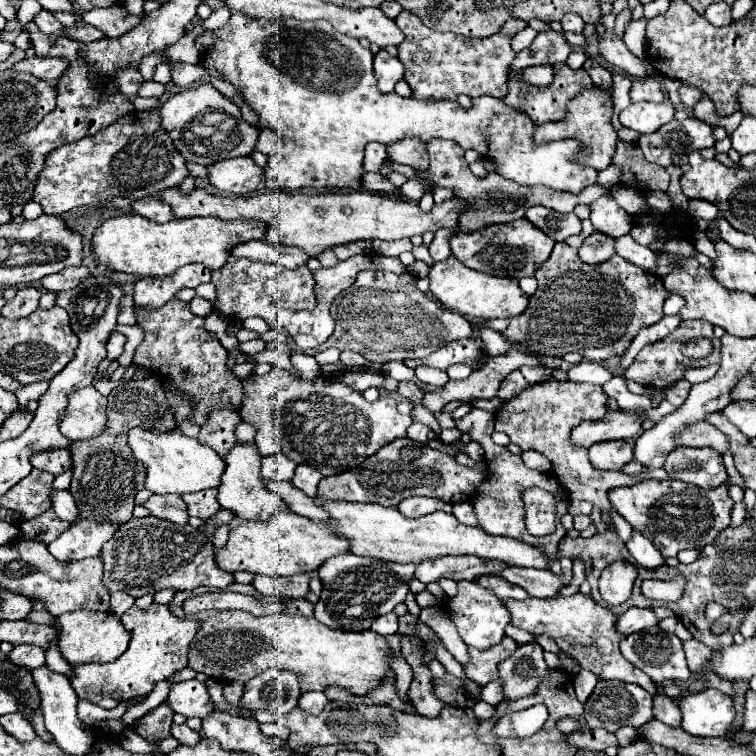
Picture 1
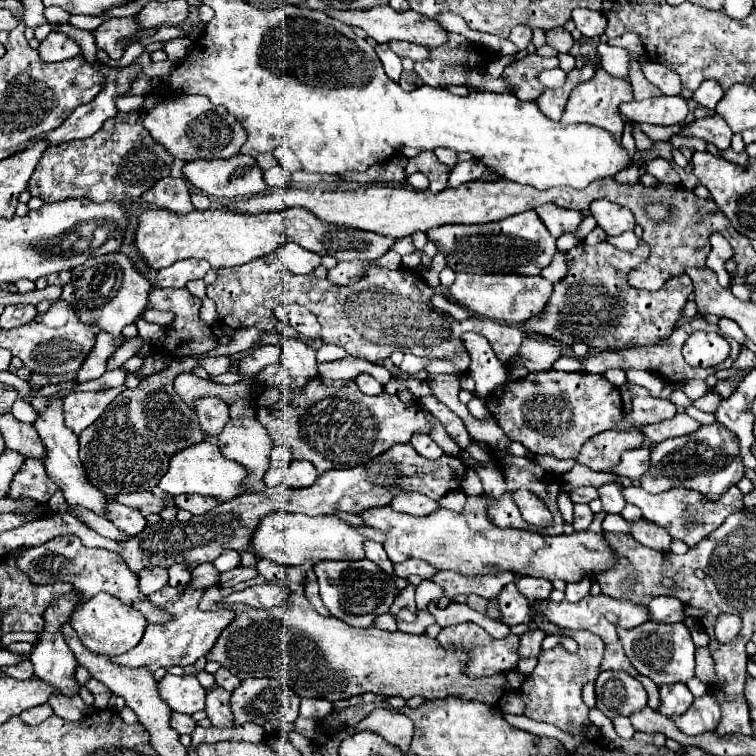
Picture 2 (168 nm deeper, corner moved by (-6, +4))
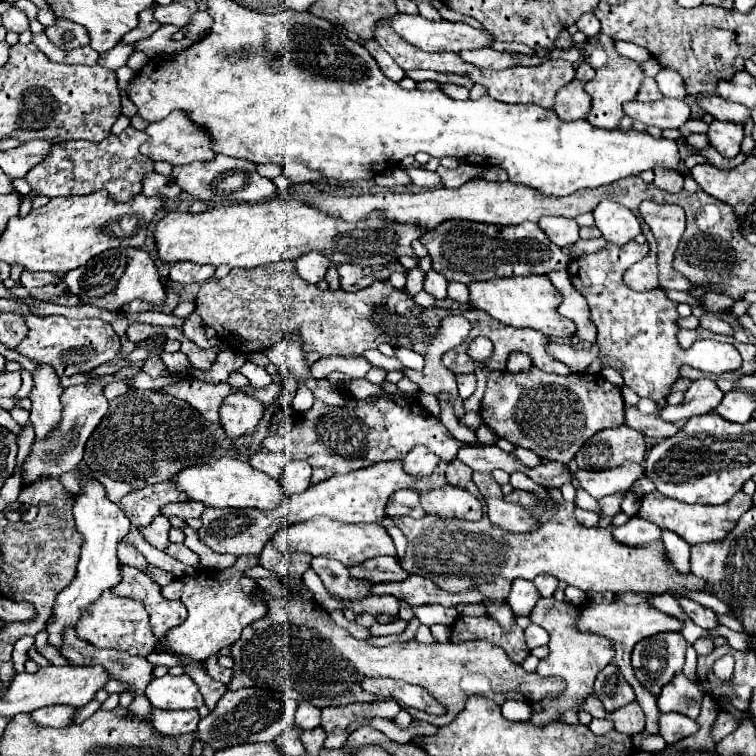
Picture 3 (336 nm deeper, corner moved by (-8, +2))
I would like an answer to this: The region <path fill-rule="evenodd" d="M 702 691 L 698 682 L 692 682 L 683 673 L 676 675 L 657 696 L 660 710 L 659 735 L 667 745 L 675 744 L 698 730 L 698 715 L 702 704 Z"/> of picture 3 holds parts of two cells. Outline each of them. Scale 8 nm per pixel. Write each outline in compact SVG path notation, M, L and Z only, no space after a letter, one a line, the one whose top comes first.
M681 673L660 691L657 696L658 708L660 713L679 712L697 719L704 694L698 682L692 682Z
M679 712L660 713L659 735L667 745L675 744L698 730L698 720L689 718Z

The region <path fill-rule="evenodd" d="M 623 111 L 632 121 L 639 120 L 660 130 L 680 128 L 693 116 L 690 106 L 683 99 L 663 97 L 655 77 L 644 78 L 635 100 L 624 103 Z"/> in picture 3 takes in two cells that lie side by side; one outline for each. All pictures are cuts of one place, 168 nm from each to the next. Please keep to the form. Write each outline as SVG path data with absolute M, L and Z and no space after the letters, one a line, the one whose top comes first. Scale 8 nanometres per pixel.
M645 77L635 99L640 102L648 102L660 100L660 98L663 98L663 95L656 85L655 77Z
M666 97L648 102L640 102L636 99L628 101L624 103L623 111L625 115L632 118L632 121L639 120L646 126L654 126L660 130L680 128L693 116L690 106L683 99Z

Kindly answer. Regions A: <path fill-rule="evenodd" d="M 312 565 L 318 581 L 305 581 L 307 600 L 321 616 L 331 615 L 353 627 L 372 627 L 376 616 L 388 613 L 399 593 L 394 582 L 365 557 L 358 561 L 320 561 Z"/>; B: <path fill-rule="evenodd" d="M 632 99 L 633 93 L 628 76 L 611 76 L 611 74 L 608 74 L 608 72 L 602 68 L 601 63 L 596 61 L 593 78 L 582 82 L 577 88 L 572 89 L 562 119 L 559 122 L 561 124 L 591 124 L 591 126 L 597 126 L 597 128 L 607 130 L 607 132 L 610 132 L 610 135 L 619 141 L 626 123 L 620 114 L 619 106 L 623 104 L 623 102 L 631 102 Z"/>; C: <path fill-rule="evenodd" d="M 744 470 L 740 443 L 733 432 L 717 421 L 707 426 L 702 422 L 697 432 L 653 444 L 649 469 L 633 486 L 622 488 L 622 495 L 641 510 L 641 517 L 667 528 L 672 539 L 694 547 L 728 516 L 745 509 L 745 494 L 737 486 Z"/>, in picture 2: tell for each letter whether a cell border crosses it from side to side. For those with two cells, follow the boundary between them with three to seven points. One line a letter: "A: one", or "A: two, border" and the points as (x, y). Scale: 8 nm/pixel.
A: two, border (317, 582), (320, 599), (330, 614)
B: one
C: two, border (636, 483), (654, 494), (671, 487), (686, 487), (711, 500), (716, 500), (736, 485)

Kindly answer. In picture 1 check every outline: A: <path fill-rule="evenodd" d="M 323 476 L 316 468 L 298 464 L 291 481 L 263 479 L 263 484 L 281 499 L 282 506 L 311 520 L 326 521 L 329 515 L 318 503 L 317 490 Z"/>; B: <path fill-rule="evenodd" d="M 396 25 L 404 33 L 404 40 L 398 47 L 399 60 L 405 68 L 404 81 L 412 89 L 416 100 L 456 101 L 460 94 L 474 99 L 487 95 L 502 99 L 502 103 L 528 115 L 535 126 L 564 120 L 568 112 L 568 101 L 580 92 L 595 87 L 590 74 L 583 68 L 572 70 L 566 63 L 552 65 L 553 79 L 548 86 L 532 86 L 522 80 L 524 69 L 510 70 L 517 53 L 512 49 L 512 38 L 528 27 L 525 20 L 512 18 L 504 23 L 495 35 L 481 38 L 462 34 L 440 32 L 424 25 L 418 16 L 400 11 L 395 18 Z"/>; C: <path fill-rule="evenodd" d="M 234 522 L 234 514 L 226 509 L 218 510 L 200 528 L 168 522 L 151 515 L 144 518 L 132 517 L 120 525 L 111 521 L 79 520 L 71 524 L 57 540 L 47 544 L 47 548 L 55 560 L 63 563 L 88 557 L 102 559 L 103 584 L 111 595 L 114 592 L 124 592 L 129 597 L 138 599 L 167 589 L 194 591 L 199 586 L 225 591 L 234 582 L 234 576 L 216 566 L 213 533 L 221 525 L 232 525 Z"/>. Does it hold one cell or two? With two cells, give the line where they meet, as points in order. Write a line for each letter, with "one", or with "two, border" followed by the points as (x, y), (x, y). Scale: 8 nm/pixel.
A: two, border (291, 481), (292, 484), (311, 499), (317, 501)
B: two, border (511, 71), (506, 79), (506, 93), (502, 98)
C: two, border (119, 525), (101, 547), (99, 556)

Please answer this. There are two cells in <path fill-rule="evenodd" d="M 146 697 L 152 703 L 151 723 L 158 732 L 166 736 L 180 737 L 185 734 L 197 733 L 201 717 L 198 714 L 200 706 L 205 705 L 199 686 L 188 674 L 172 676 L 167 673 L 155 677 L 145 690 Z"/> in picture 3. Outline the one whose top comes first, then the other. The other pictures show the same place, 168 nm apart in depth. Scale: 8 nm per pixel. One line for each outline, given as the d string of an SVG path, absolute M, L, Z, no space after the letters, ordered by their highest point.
M185 673L155 677L145 694L154 709L189 710L205 705L199 686Z
M153 709L151 712L151 723L154 728L168 737L180 737L185 734L197 733L200 719L198 709Z

